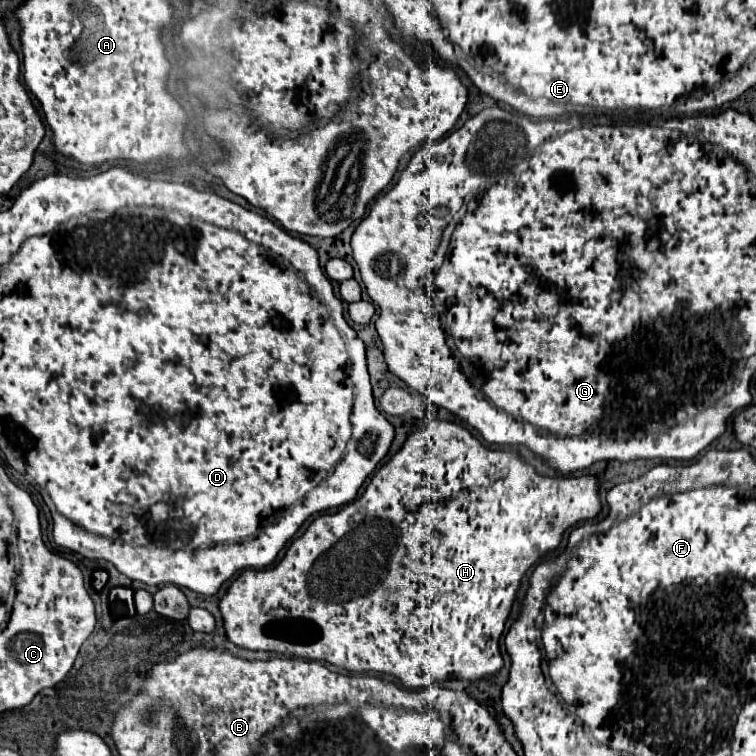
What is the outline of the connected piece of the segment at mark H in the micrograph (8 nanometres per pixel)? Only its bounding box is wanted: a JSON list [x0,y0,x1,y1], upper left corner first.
[218,420,602,688]

